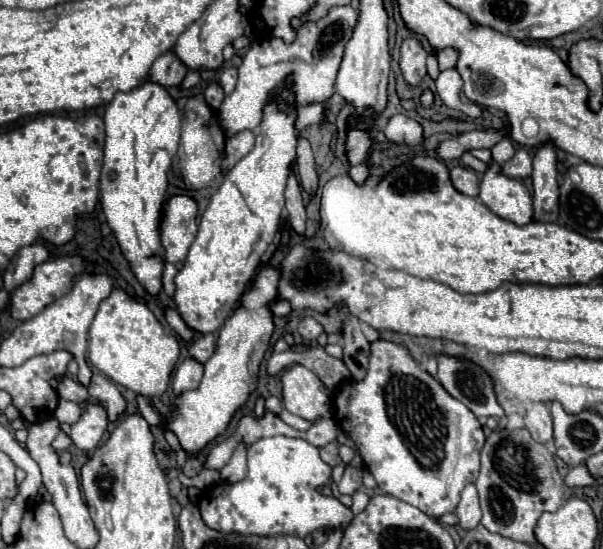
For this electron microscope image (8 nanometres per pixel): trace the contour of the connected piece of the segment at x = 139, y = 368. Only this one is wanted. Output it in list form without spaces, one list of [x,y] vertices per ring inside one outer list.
[[[114,288],[112,294],[100,304],[88,330],[88,358],[112,382],[146,398],[160,396],[168,388],[170,372],[178,356],[180,348],[176,338],[164,334],[164,328],[146,304],[134,300],[134,296],[120,288]]]

